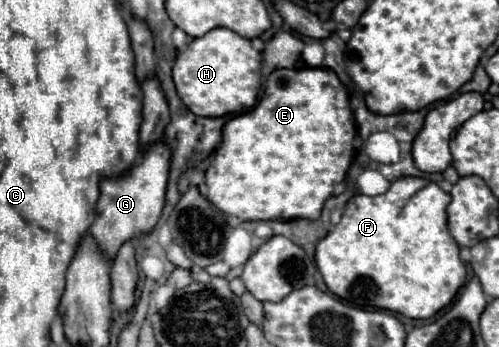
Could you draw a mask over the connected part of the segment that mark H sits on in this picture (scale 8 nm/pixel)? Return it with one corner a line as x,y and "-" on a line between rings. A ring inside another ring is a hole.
214,28
204,36
194,38
190,46
178,54
172,68
176,92
196,116
226,116
252,108
258,100
258,76
260,52
252,48
250,40
228,28

